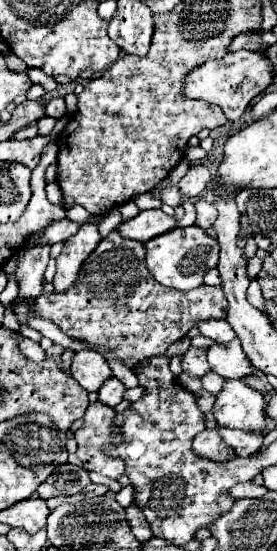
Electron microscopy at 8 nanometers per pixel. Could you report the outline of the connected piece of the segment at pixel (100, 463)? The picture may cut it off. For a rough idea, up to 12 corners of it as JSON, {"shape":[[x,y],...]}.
{"shape":[[87,407],[75,431],[77,457],[87,471],[111,479],[125,463],[105,455],[123,437],[111,433],[115,411]]}

